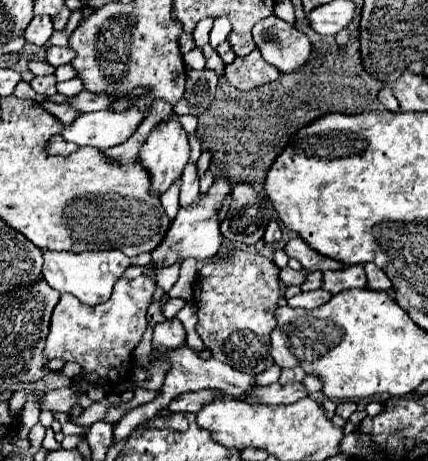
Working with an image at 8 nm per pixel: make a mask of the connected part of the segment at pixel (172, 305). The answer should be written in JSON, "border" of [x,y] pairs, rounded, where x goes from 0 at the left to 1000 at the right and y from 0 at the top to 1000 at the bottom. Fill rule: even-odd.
{"border":[[[397,646],[393,655],[388,655],[388,664],[383,664],[383,690],[388,694],[397,694],[397,690],[407,690],[407,681],[416,677],[416,672],[425,672],[430,668],[430,659],[435,659],[435,651],[430,646]]]}

